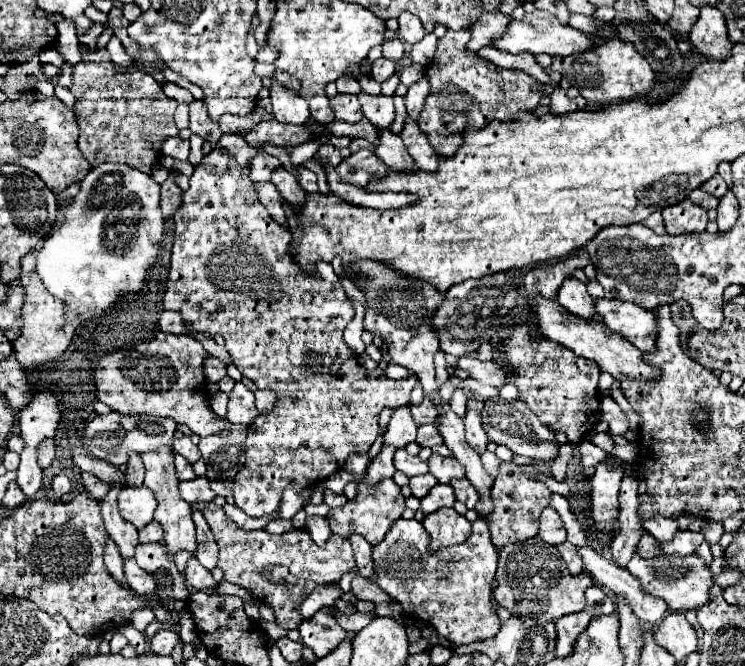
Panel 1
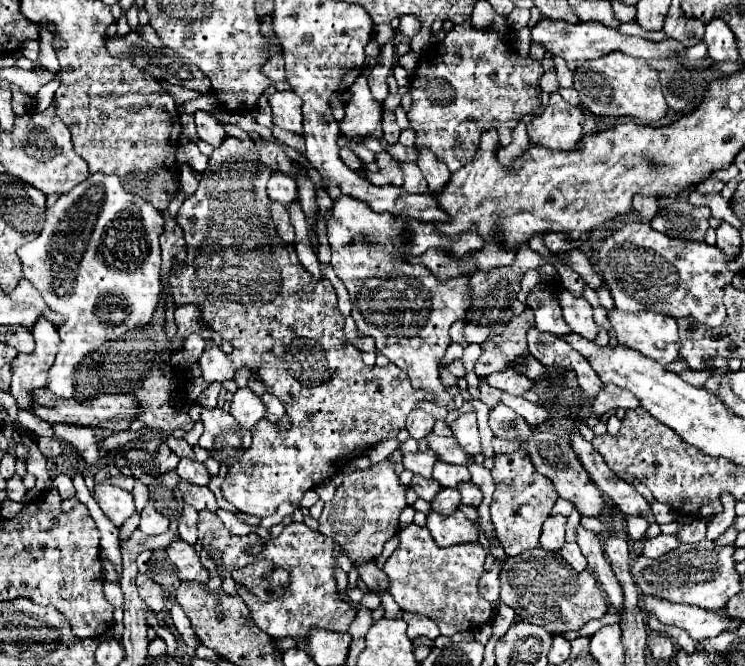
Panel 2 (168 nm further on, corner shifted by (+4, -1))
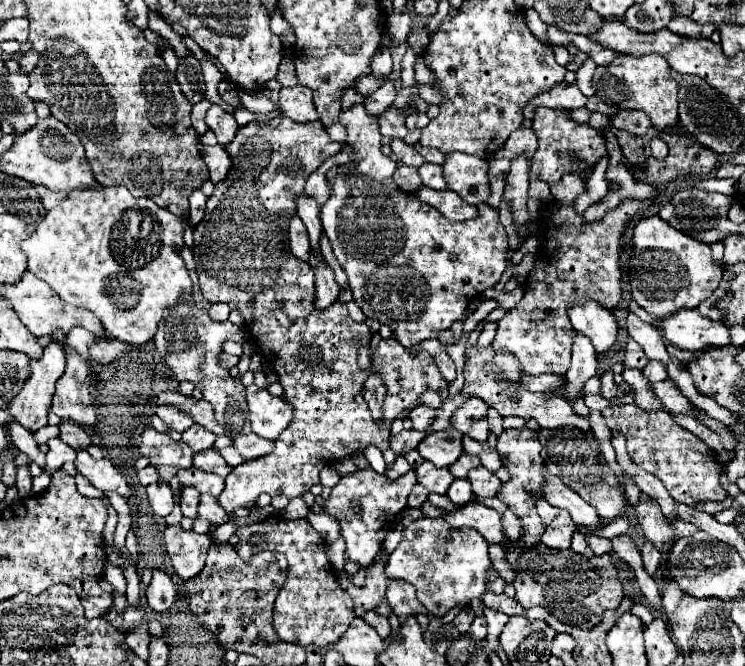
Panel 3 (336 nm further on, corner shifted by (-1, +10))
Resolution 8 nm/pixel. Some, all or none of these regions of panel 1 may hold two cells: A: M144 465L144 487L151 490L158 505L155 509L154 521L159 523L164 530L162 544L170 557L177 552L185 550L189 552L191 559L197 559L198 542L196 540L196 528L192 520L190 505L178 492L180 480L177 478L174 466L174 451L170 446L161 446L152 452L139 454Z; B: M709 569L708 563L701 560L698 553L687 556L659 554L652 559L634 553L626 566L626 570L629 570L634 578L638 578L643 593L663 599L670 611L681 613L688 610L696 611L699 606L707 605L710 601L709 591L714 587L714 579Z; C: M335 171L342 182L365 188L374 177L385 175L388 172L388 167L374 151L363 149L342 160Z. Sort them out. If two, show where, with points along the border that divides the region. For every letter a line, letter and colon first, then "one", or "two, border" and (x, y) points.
A: one
B: one
C: one

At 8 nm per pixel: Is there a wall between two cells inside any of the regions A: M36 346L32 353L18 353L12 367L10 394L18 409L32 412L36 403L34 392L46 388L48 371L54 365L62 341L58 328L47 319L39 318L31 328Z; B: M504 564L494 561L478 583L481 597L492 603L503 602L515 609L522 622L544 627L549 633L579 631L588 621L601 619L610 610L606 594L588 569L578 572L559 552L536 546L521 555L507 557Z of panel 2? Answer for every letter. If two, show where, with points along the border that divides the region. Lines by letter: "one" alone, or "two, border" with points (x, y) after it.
A: one
B: two, border (502, 565), (499, 570), (500, 600)

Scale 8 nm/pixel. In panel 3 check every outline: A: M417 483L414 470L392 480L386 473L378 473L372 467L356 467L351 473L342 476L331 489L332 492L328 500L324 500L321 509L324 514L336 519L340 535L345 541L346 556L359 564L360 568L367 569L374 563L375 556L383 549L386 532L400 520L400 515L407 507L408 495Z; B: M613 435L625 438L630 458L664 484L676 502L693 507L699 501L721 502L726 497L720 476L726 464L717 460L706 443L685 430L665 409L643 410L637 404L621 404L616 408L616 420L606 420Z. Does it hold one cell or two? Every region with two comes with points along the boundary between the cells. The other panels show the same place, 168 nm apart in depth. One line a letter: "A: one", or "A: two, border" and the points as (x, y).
A: one
B: one

